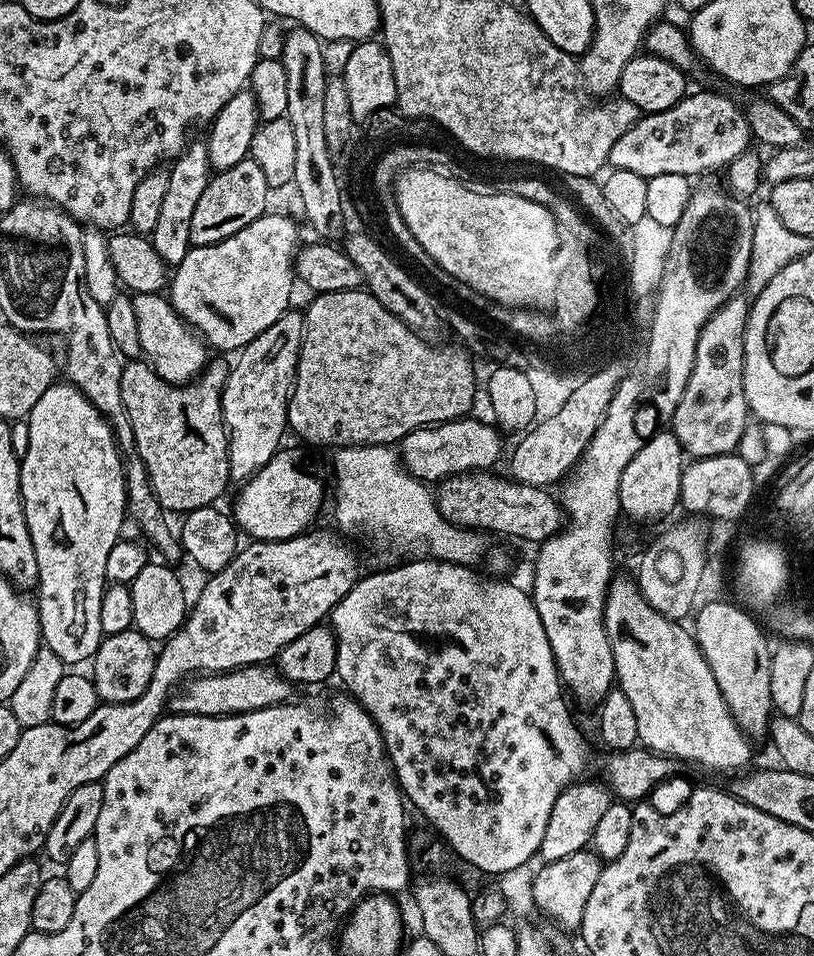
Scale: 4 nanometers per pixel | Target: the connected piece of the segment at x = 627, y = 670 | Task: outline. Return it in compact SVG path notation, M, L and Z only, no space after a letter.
M616 578L608 586L606 602L604 603L604 625L606 626L608 641L612 647L612 657L614 658L614 666L616 667L615 683L618 685L620 691L625 694L626 698L630 700L631 709L634 710L634 715L638 722L639 743L643 747L647 748L650 752L658 752L662 756L670 756L677 762L689 760L692 764L701 764L702 767L709 768L712 772L733 771L732 773L735 773L737 770L747 769L751 765L748 763L752 760L751 744L753 743L741 732L738 725L734 722L734 718L722 698L722 690L718 690L718 682L714 682L714 674L702 654L700 645L696 643L695 635L689 629L687 632L683 628L685 626L683 623L658 614L658 610L654 610L654 606L650 606L646 602L646 598L640 592L640 585L636 583L635 579L628 578L628 580L620 580L620 578Z

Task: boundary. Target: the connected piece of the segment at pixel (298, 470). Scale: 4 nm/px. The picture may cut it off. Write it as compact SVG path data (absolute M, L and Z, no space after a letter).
M281 447L241 488L230 512L237 529L253 541L289 540L307 533L324 504L324 480L315 462L300 448Z

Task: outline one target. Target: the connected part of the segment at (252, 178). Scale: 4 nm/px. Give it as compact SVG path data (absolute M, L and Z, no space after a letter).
M251 158L244 159L236 166L216 172L209 179L206 190L198 206L194 206L194 215L190 221L190 242L193 246L210 246L238 234L250 222L268 212L266 194L268 190L266 177L257 162Z

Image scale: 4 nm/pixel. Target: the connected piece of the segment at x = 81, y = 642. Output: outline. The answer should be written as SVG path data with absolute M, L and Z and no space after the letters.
M52 383L46 394L34 402L26 419L30 446L20 460L20 500L24 504L26 526L38 562L40 638L44 646L58 654L65 666L80 666L83 660L84 663L91 661L104 636L101 607L106 589L106 557L121 539L120 531L128 507L125 461L112 425L73 384Z

